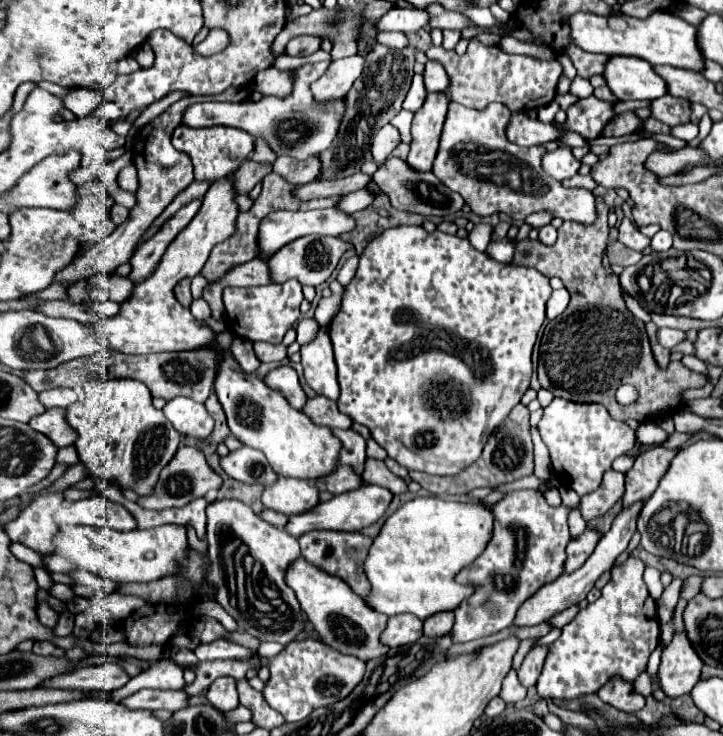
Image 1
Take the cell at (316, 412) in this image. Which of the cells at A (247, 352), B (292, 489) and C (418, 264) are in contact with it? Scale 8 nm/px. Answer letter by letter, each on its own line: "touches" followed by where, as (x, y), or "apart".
A: apart
B: apart
C: touches (343, 411)

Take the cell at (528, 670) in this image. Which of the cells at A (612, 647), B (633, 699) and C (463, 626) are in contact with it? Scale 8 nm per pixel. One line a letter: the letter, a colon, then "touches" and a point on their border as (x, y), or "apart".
A: touches (542, 666)
B: apart
C: apart

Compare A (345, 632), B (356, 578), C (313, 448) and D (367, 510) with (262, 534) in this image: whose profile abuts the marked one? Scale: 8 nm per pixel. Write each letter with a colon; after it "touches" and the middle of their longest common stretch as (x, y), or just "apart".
A: touches (293, 591)
B: touches (299, 547)
C: apart
D: touches (290, 534)

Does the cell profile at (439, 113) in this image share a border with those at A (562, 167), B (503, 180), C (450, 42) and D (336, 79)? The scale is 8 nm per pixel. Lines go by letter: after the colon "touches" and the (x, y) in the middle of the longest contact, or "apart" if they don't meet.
A: apart
B: touches (439, 135)
C: apart
D: apart

